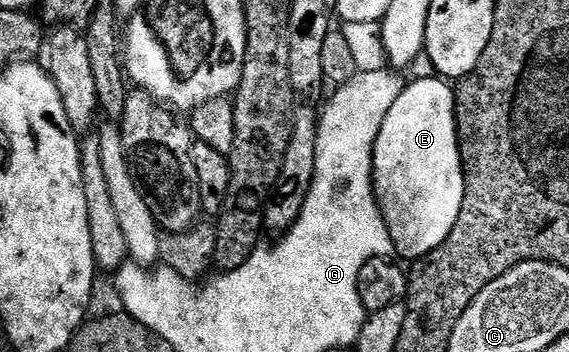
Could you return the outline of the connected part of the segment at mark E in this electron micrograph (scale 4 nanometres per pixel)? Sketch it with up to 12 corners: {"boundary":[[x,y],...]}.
{"boundary":[[408,86],[377,137],[394,254],[423,261],[465,201],[457,95]]}

